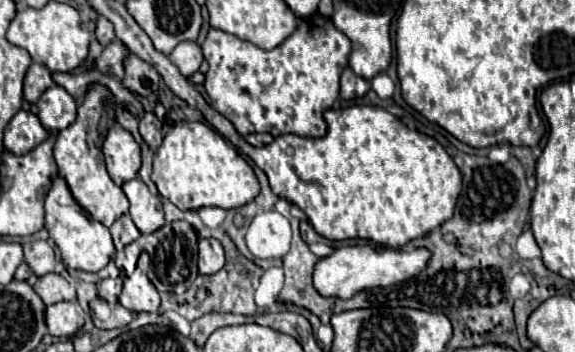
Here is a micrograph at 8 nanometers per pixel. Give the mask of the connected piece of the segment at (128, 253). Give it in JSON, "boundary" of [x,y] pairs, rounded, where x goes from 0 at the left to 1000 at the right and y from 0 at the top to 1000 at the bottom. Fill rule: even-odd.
{"boundary":[[[322,625],[287,636],[283,648],[263,659],[263,665],[249,665],[238,688],[217,699],[214,713],[202,719],[202,756],[219,781],[230,778],[245,716],[256,716],[263,727],[263,756],[259,756],[256,784],[277,830],[318,835],[343,790],[343,659]]]}

